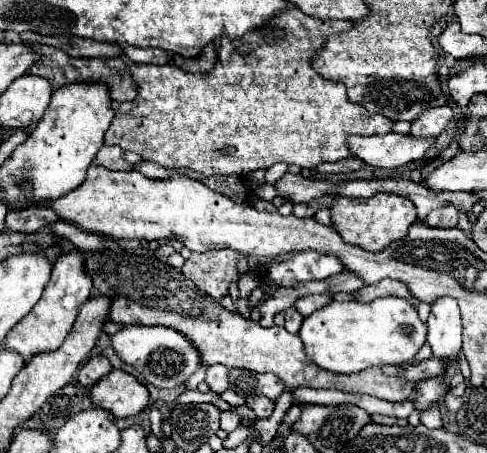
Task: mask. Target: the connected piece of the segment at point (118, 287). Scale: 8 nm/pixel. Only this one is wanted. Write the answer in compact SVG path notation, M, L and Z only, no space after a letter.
M123 249L83 251L85 273L93 277L93 295L103 295L113 301L109 309L109 321L119 325L161 325L185 333L197 351L201 353L201 365L221 363L225 367L241 367L257 373L275 373L287 389L311 387L311 389L339 389L345 393L365 393L385 401L405 401L415 393L415 383L421 379L437 377L447 371L447 363L431 357L409 369L399 367L369 367L351 375L337 375L317 367L303 351L299 335L291 335L285 327L263 329L259 323L233 313L215 303L207 293L201 293L193 281L189 281L179 269L167 265L161 259L149 255L135 255Z

